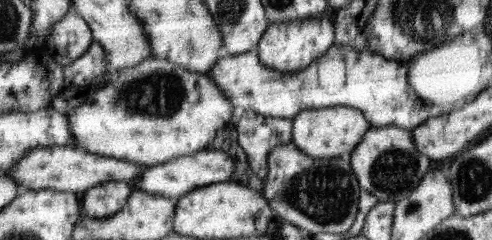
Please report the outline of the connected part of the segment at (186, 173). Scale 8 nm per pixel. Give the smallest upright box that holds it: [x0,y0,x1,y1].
[134,150,239,200]

